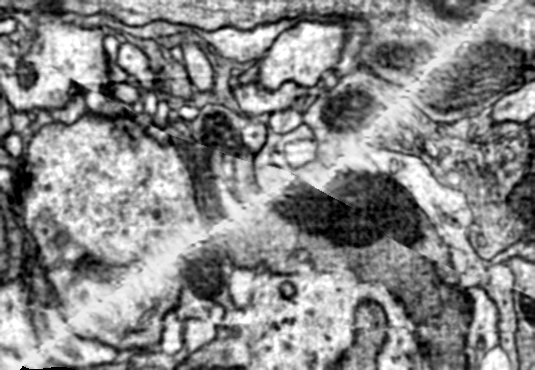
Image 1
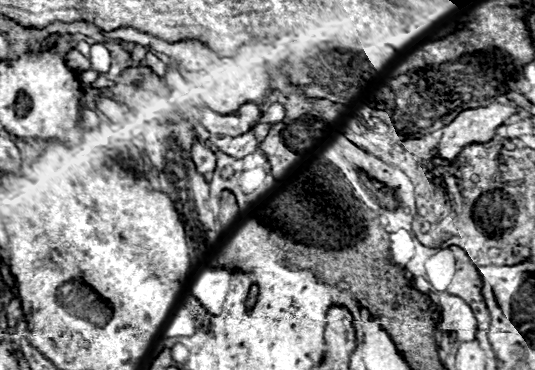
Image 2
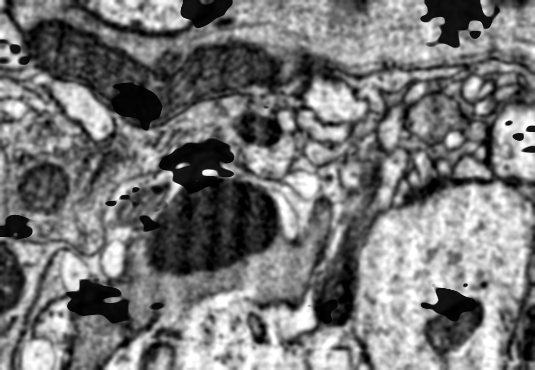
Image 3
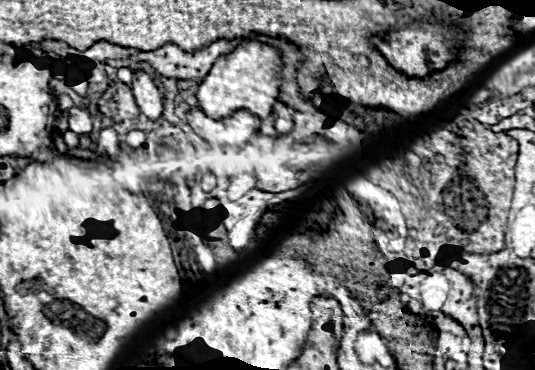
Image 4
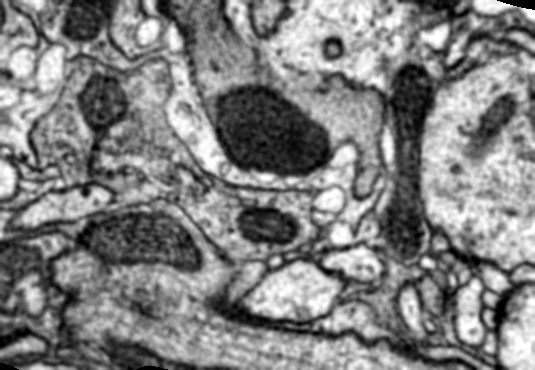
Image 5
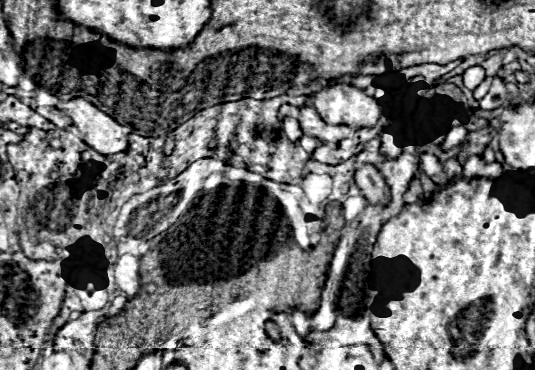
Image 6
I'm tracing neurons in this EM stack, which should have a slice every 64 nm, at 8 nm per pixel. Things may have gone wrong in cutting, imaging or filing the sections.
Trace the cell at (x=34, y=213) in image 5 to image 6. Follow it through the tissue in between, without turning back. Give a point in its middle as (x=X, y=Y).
(x=100, y=131)

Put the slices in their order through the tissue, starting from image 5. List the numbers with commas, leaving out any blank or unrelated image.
5, 1, 4, 2, 3, 6

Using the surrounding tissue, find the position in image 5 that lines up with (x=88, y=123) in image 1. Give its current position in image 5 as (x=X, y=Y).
(x=506, y=257)

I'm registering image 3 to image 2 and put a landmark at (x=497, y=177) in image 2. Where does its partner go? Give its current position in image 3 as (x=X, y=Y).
(x=46, y=149)

